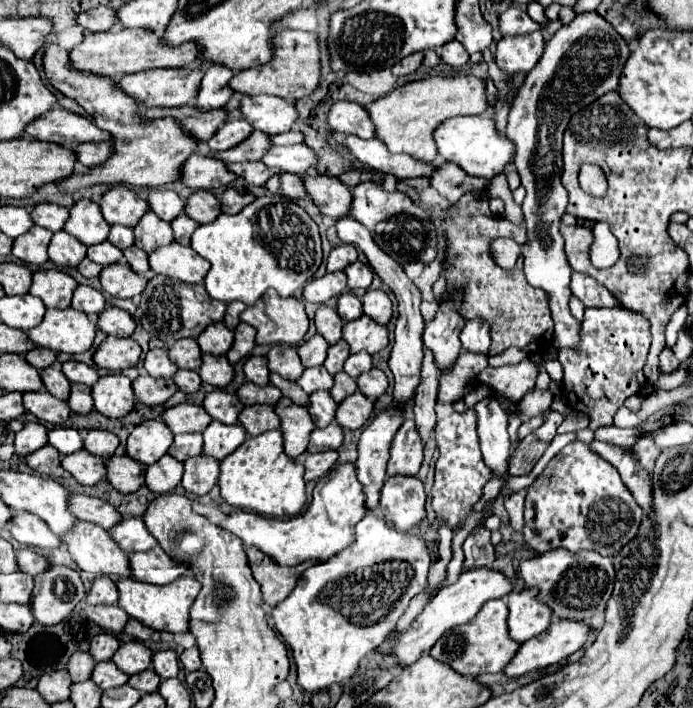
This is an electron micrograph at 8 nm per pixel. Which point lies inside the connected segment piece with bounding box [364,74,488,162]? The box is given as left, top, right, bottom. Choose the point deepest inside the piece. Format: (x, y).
(404, 120)

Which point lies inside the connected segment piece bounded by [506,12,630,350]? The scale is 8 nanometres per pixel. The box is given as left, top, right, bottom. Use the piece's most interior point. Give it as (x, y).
(583, 61)

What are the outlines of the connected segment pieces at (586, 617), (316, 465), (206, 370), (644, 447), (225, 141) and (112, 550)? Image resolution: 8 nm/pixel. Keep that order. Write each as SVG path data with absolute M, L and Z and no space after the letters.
M554 548L524 560L516 578L524 582L524 588L538 588L538 600L546 602L546 606L554 612L554 618L588 624L596 614L606 610L606 602L614 588L614 566L610 558L604 558L598 552L570 552L566 548Z
M330 450L330 452L320 452L320 454L310 454L306 452L304 454L304 468L306 468L306 474L304 478L310 482L310 480L316 480L320 476L324 476L338 460L338 452Z
M204 354L202 356L202 366L200 366L200 378L206 384L212 384L216 388L224 388L234 380L234 368L230 366L226 356L214 356L214 354Z
M650 434L640 436L632 450L634 450L634 454L638 456L640 464L642 464L648 472L652 472L652 470L654 470L654 462L656 462L656 458L658 458L658 454L660 454L660 448L656 448L656 444L654 444L652 438L650 438Z
M234 120L234 122L224 122L216 134L208 140L210 150L228 150L242 142L246 136L250 136L252 128L246 120Z
M78 522L66 536L60 536L72 560L84 572L94 574L120 574L130 576L130 564L124 550L106 534L90 522Z

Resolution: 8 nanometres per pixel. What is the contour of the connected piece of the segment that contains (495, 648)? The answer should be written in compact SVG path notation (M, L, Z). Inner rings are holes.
M490 600L480 608L474 620L440 636L430 650L430 656L440 660L442 664L448 664L462 676L480 676L484 672L502 672L502 668L512 660L518 648L520 644L510 640L508 636L506 604L502 600Z

